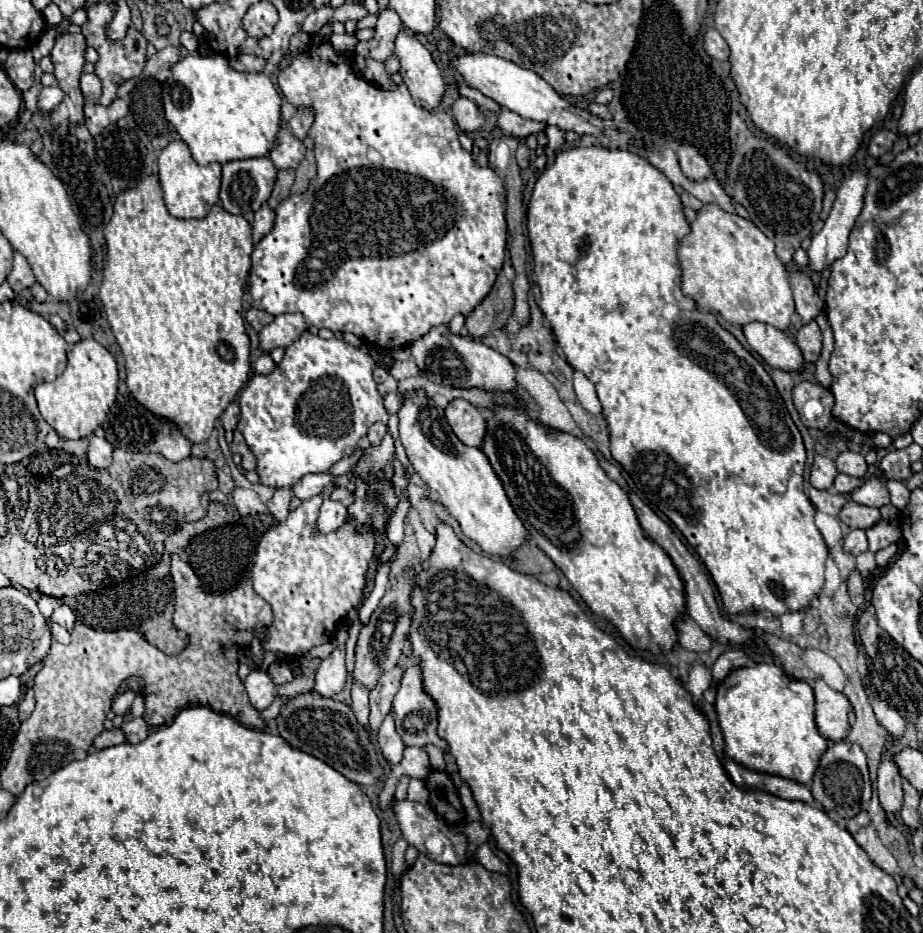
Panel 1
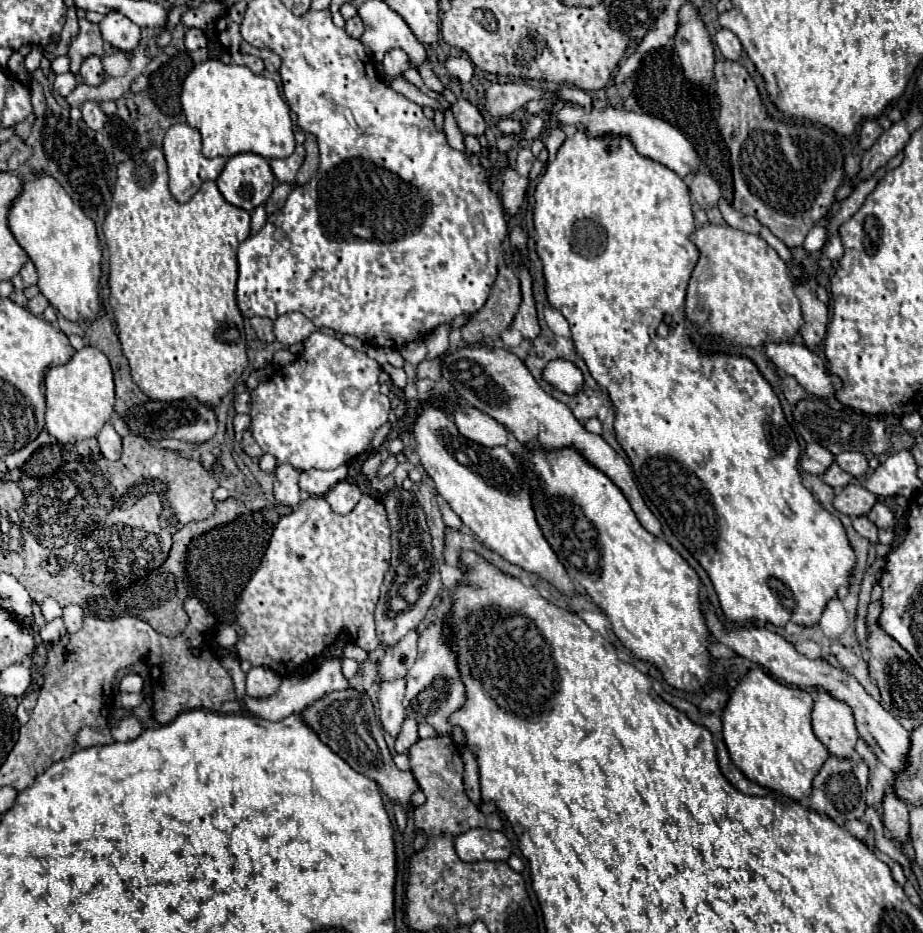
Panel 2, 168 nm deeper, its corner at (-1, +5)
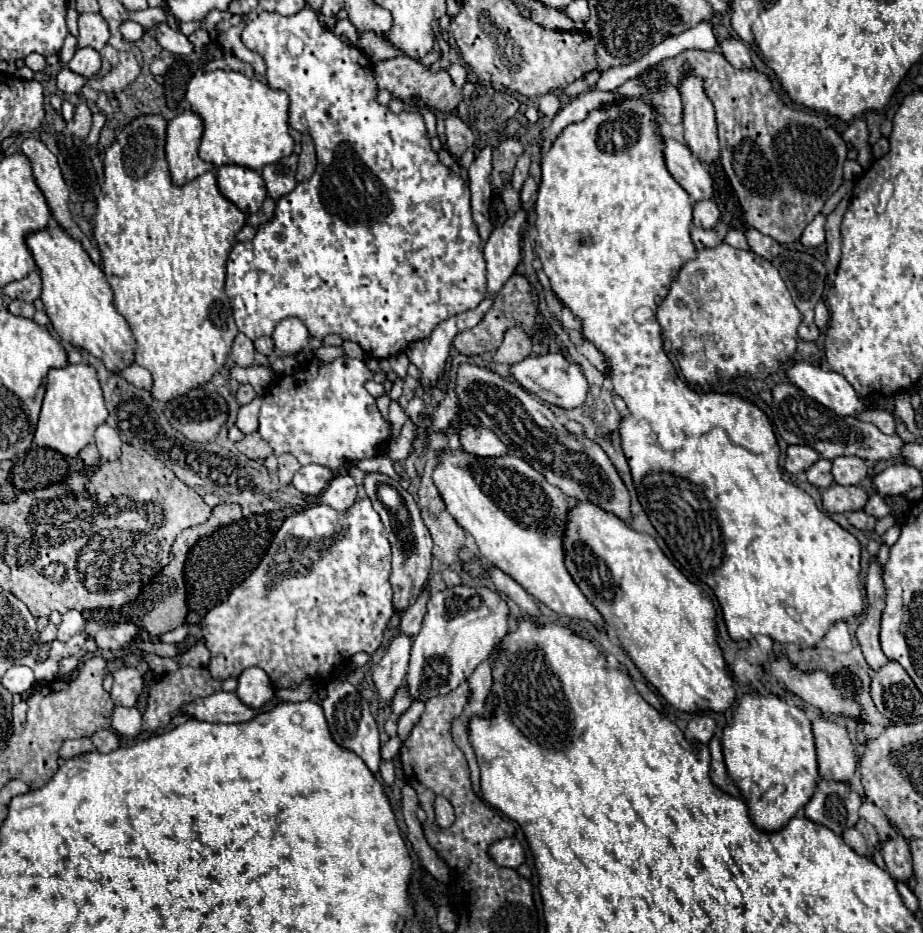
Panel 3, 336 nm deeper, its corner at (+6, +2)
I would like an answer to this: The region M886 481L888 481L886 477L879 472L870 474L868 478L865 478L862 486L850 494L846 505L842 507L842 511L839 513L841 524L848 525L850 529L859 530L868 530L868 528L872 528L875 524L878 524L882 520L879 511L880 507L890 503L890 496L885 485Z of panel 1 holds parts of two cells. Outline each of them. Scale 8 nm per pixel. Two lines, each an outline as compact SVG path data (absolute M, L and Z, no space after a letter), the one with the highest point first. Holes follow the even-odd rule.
M882 473L870 474L865 478L862 486L850 494L849 499L856 504L880 509L881 506L890 503L886 481L888 480Z
M847 498L847 503L839 513L839 520L842 525L848 525L850 529L868 530L882 520L878 508L866 507L856 504Z

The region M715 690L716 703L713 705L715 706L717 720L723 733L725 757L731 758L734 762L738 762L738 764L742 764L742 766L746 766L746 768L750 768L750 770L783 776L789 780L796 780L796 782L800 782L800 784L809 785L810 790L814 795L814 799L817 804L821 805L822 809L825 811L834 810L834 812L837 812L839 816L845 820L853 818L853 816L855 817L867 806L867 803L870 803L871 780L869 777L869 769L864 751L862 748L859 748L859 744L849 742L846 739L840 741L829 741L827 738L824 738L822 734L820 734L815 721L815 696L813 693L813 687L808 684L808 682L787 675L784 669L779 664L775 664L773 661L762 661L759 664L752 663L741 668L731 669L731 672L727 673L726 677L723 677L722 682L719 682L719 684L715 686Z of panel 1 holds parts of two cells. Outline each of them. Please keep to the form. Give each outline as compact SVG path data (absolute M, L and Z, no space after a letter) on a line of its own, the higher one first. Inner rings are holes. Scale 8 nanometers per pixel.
M773 661L752 663L747 666L731 669L731 672L727 673L726 677L723 677L722 682L719 682L717 686L715 686L716 690L716 698L715 698L715 710L717 712L717 720L720 725L720 729L722 729L725 748L724 753L725 757L731 758L734 762L738 762L738 764L742 764L742 766L746 766L746 768L750 768L750 770L756 770L756 772L763 772L767 774L774 774L777 776L783 776L784 778L788 778L789 780L796 780L796 782L800 782L800 784L811 785L811 781L813 781L814 773L819 765L819 760L825 754L826 749L828 749L829 740L824 738L822 734L820 734L815 721L815 696L813 693L813 687L805 682L805 680L799 680L794 678L793 676L789 676L786 674L784 669L779 665L775 664Z
M848 740L829 741L828 749L819 760L810 790L817 804L825 811L837 812L845 820L855 817L871 798L871 782L866 755L859 744Z

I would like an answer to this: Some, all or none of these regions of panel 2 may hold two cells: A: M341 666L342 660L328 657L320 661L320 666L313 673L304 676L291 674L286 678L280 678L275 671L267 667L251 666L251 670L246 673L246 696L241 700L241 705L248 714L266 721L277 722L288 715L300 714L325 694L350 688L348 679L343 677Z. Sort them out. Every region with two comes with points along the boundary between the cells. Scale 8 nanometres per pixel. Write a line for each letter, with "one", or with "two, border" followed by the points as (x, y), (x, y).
A: two, border (282, 678), (276, 690), (269, 696), (246, 696)

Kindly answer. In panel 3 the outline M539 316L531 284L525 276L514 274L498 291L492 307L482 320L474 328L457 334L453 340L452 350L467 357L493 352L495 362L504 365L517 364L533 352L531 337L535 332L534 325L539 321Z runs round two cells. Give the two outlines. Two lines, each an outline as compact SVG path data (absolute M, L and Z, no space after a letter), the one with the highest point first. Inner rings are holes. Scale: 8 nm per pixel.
M514 274L504 283L501 290L498 291L493 299L492 307L489 312L482 317L482 320L474 328L460 332L453 340L452 350L471 357L475 354L481 355L484 352L495 352L502 344L506 330L512 326L520 326L526 334L533 335L535 332L535 323L539 321L537 303L533 298L531 284L525 276Z
M512 326L506 330L497 351L493 352L493 360L504 365L514 365L524 360L533 352L531 337L520 326Z

